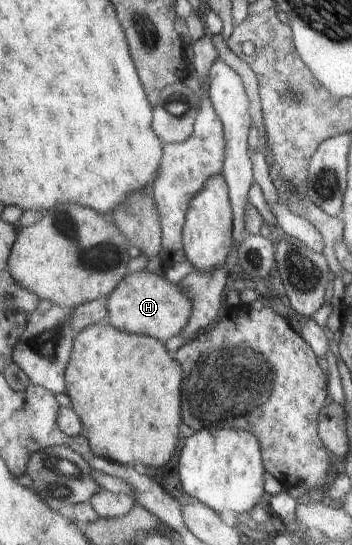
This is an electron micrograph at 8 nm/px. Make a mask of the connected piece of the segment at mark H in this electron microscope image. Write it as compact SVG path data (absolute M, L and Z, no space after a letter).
M147 270L130 273L118 283L117 288L107 299L107 324L112 328L132 333L154 337L163 343L172 336L181 334L189 322L193 307L176 283L170 283L165 276L159 276Z

